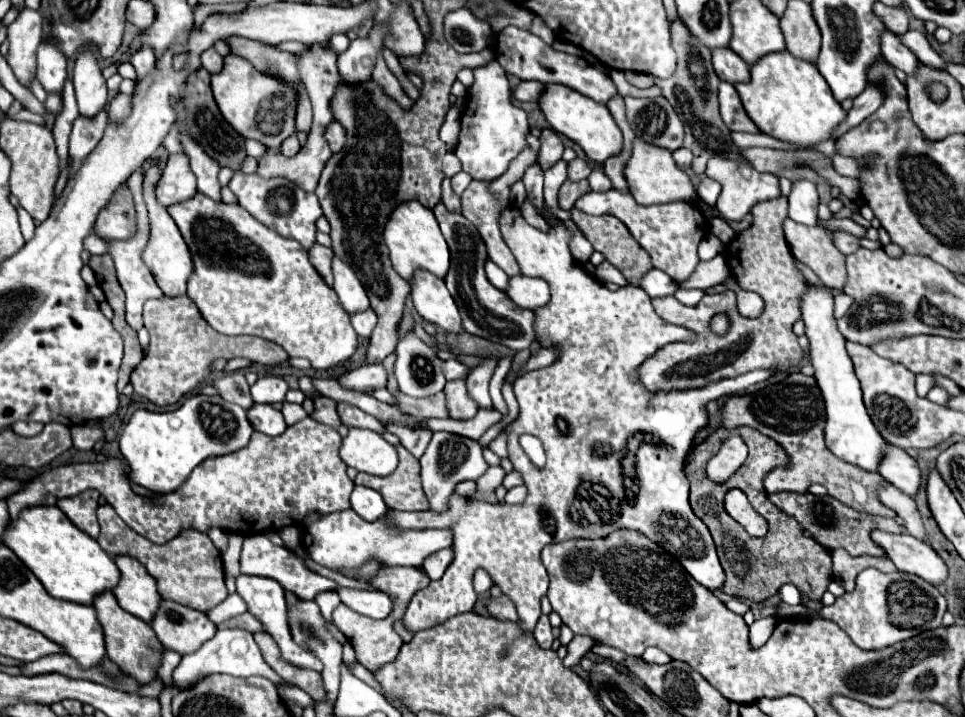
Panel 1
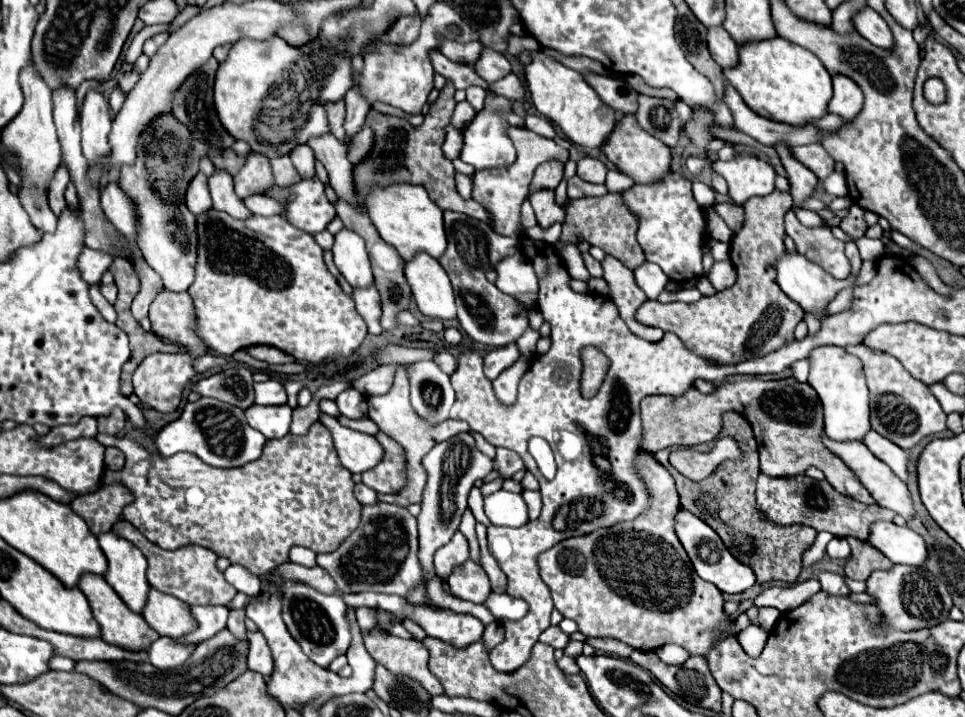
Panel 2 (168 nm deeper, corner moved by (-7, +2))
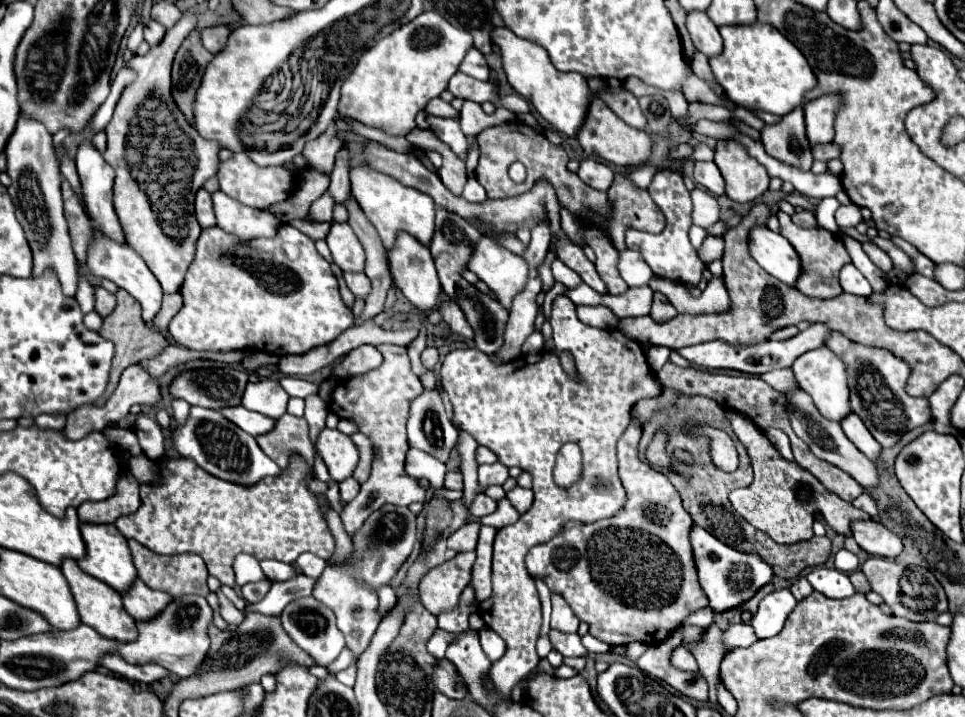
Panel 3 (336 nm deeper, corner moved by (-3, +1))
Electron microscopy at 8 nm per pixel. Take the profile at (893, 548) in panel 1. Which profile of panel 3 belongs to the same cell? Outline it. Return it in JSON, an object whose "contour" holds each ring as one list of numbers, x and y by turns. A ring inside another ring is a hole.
{"contour":[[873,519,853,521,851,533,859,543,859,547,871,555,897,557,901,553,901,539]]}

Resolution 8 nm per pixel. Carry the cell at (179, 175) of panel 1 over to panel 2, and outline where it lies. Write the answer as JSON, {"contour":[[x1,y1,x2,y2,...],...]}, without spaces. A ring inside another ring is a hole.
{"contour":[[197,172,195,178,189,182,185,192,185,206,189,212,205,212,211,208,211,196,207,188,207,176,203,172]]}

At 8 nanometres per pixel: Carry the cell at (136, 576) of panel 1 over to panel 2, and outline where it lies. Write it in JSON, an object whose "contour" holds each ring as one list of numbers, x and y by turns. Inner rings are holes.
{"contour":[[113,532,101,534,97,536,97,540,109,562,103,578,133,612,141,614,151,590,145,574,147,558,133,544]]}

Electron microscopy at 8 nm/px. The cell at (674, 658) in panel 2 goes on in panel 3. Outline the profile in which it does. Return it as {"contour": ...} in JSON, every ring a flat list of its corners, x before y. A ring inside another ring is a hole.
{"contour":[[679,647,677,651,673,651,673,657,671,657,673,665,679,667,679,669,685,669,685,671,699,671,697,663,695,663,695,657,685,649,685,647]]}

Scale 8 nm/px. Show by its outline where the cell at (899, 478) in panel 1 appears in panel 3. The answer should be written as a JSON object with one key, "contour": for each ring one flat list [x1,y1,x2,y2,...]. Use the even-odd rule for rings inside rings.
{"contour":[[849,413,843,421,841,421,841,427,843,427,843,431,845,431,845,435,849,437,849,441,861,451,861,453,865,453,869,459,877,459,877,455,879,455,879,451,881,451,881,445,877,445,877,441,873,439,873,435,869,433,869,429,865,429,865,425,863,425,863,421,857,417,857,415,853,415,853,413]]}

